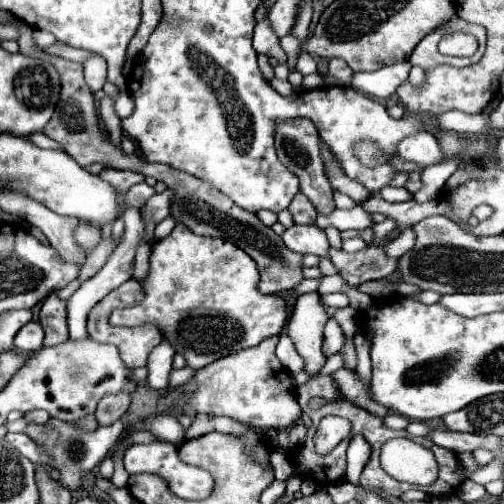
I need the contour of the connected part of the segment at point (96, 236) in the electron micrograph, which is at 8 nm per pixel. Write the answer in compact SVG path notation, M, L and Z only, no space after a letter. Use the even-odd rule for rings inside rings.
M81 222L75 230L75 240L79 240L79 244L83 244L87 250L93 250L101 242L101 230L97 226L91 226L89 222Z

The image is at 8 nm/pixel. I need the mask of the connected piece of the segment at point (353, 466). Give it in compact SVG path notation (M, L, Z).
M353 436L347 448L347 476L345 476L351 484L359 482L359 474L367 464L369 454L371 454L371 446L367 444L367 440L363 436Z

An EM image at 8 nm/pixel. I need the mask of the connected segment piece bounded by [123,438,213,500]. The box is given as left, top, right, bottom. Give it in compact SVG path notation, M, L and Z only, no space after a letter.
M153 440L149 444L133 444L127 452L125 452L125 458L123 458L123 464L125 464L125 470L129 474L135 474L135 472L151 472L151 474L159 474L161 478L165 478L165 482L169 484L169 490L179 496L179 498L185 498L185 500L203 500L211 494L213 490L213 478L209 472L201 470L201 468L195 468L195 466L189 466L185 462L181 462L177 458L177 448L171 444L171 442L165 442L165 440Z

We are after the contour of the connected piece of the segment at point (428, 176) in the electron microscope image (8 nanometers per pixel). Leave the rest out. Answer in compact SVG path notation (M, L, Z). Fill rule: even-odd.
M447 162L447 164L439 164L439 166L433 166L433 168L427 168L421 172L421 182L423 186L413 194L413 198L417 202L429 202L433 198L437 198L443 190L443 184L447 182L447 178L455 172L457 164L453 162Z

